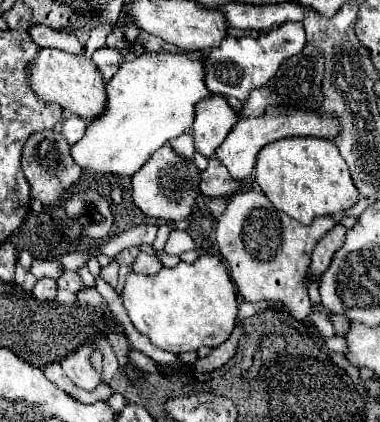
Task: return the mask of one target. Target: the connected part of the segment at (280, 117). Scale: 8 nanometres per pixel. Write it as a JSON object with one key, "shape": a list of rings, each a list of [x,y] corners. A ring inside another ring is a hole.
{"shape":[[[279,106],[279,108],[269,108],[265,110],[263,116],[257,118],[245,118],[239,120],[233,130],[227,134],[223,144],[217,148],[217,156],[221,162],[227,166],[229,174],[235,180],[247,180],[255,168],[257,154],[261,152],[263,146],[281,140],[281,138],[293,138],[293,136],[315,136],[315,138],[327,138],[335,140],[341,134],[341,122],[335,114],[329,112],[319,112],[319,110],[301,110],[301,108],[289,108],[289,106]]]}

